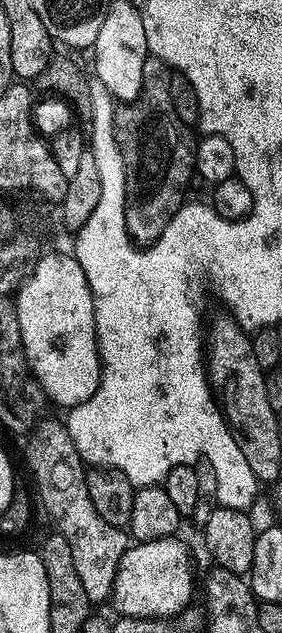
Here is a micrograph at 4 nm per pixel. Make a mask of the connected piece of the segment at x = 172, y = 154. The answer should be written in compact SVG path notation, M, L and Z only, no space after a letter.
M153 61L145 68L146 92L141 101L133 109L126 104L118 105L114 112L115 144L119 144L125 169L123 226L137 244L148 244L158 238L170 214L186 201L185 189L189 186L189 177L192 179L195 174L195 146L169 107L163 84L165 71Z

